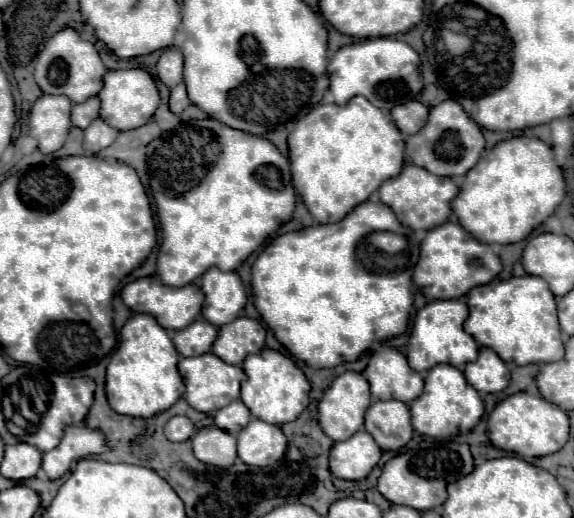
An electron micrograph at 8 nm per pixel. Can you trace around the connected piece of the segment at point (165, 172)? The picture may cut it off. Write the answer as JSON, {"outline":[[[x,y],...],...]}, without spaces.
{"outline":[[[214,118],[192,120],[150,142],[146,156],[150,190],[152,196],[156,194],[154,202],[162,230],[158,276],[166,286],[186,286],[212,266],[220,270],[236,270],[236,266],[242,264],[256,248],[260,248],[266,238],[278,232],[282,224],[292,220],[296,190],[290,180],[290,162],[270,140],[262,136],[232,130]]]}

